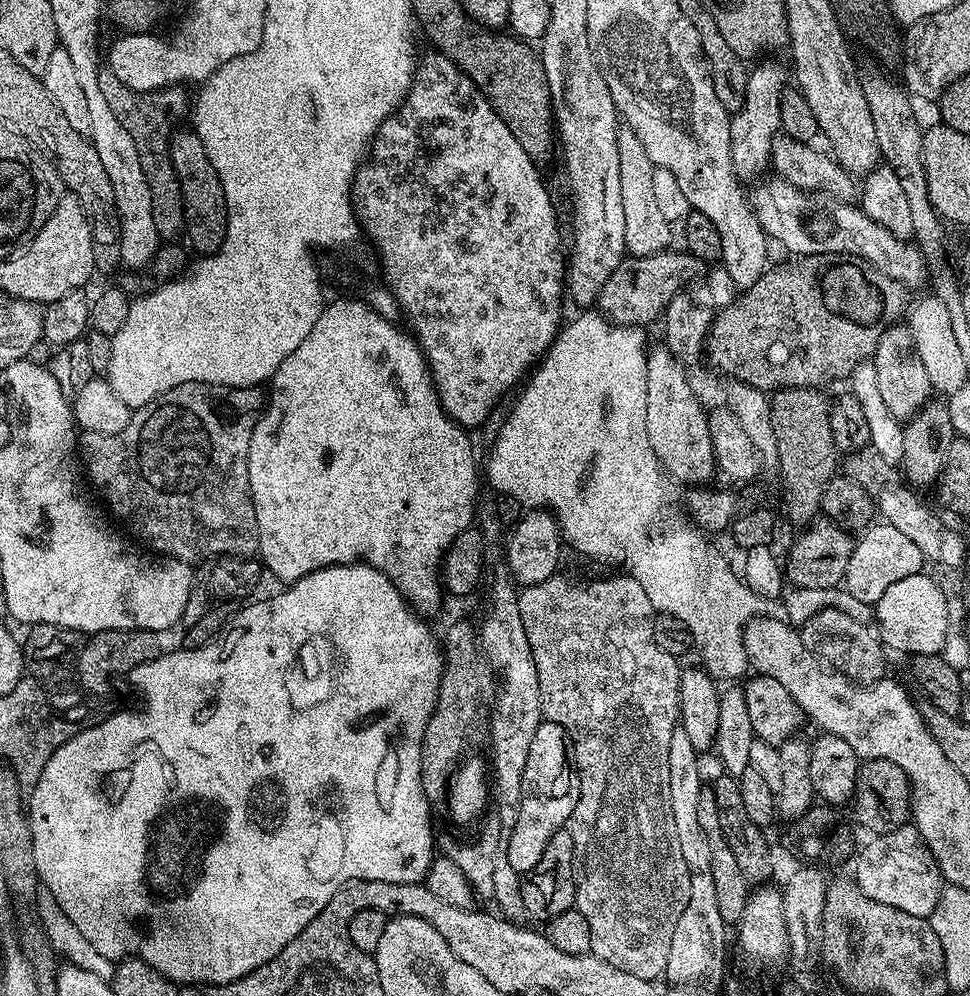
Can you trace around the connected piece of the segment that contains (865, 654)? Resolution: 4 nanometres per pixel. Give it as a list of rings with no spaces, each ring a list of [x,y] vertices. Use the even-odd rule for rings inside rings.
[[[826,608],[814,614],[808,622],[798,628],[798,631],[806,650],[813,652],[820,660],[827,662],[849,680],[861,686],[871,686],[877,680],[885,679],[886,649],[879,635],[871,627],[855,621],[840,610]]]

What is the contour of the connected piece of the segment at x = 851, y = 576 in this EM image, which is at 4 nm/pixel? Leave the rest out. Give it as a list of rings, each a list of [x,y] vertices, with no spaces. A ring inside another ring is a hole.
[[[876,522],[866,528],[853,545],[843,585],[860,602],[875,605],[875,602],[882,598],[887,587],[902,581],[910,574],[920,572],[925,562],[926,558],[921,554],[918,546],[915,546],[906,534],[899,533],[894,526]]]

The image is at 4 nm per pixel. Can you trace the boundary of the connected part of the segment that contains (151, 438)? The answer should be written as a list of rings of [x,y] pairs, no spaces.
[[[190,382],[182,386],[174,386],[174,390],[166,390],[158,398],[146,402],[146,406],[135,409],[132,416],[122,426],[118,434],[94,434],[81,431],[78,436],[78,452],[82,457],[82,468],[88,471],[92,484],[104,495],[108,508],[124,524],[132,527],[131,535],[137,541],[145,540],[147,547],[153,553],[165,558],[181,560],[190,565],[197,562],[207,562],[213,558],[234,556],[237,558],[252,558],[257,555],[260,546],[258,534],[258,522],[254,514],[254,502],[250,490],[250,470],[248,469],[248,451],[250,450],[250,438],[254,434],[254,426],[260,421],[260,414],[266,407],[265,393],[260,393],[259,387],[255,388],[231,388],[221,384],[203,384],[202,382]]]

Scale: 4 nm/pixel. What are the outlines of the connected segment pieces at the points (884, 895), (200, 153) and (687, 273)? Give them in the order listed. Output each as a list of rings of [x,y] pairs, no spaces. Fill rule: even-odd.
[[[905,826],[869,840],[872,841],[861,850],[860,857],[859,852],[855,857],[854,883],[860,887],[862,894],[866,894],[866,898],[874,898],[874,902],[894,906],[894,910],[931,917],[932,911],[938,906],[942,877],[936,859],[916,833],[915,827]]]
[[[191,127],[183,128],[172,133],[168,155],[172,157],[174,174],[180,180],[184,199],[184,236],[187,243],[193,249],[196,247],[200,254],[211,254],[222,246],[226,238],[228,207],[218,170],[214,170],[214,162],[210,162],[206,146],[202,146],[202,138],[198,138],[198,134]]]
[[[665,250],[653,256],[628,256],[606,278],[606,286],[602,286],[598,297],[598,308],[613,324],[629,326],[645,326],[652,319],[659,317],[668,303],[685,286],[691,285],[696,271],[702,268],[701,261],[687,251],[672,252]]]

